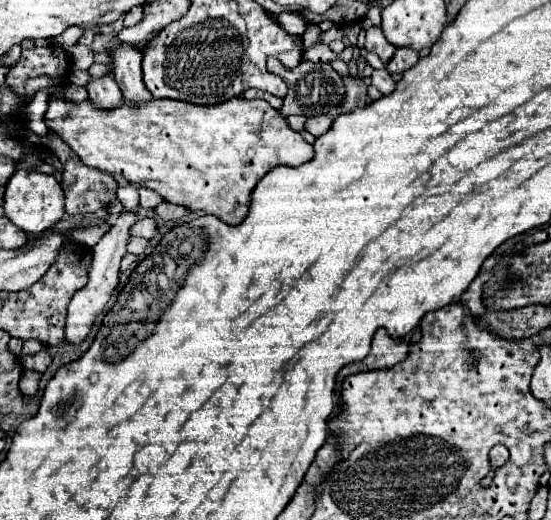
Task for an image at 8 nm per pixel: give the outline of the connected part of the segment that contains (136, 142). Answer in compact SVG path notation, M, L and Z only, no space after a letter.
M52 95L48 99L48 111L44 115L44 121L46 121L46 127L56 133L58 137L62 137L62 141L66 141L72 151L90 167L98 167L110 175L122 175L124 179L128 179L130 183L134 185L140 185L140 187L146 187L146 189L152 189L156 191L158 195L164 197L164 201L170 201L170 203L176 203L176 205L184 205L186 209L194 211L194 213L212 213L216 217L220 217L222 221L230 223L230 225L238 225L244 215L246 215L246 205L250 201L250 193L252 189L256 187L256 183L268 173L272 171L276 165L290 165L290 167L298 167L306 161L310 161L314 157L314 149L310 143L306 143L300 133L292 131L288 127L288 123L284 121L284 117L280 115L280 111L276 111L274 107L270 107L264 99L242 99L242 97L234 97L234 99L228 99L224 103L216 103L216 105L194 105L194 103L186 103L186 101L174 101L174 99L150 99L146 103L138 103L138 105L130 105L126 101L122 101L122 105L114 107L114 109L98 109L94 103L90 103L90 99L86 101L80 101L80 103L74 103L74 101L66 101L62 97L56 97Z

